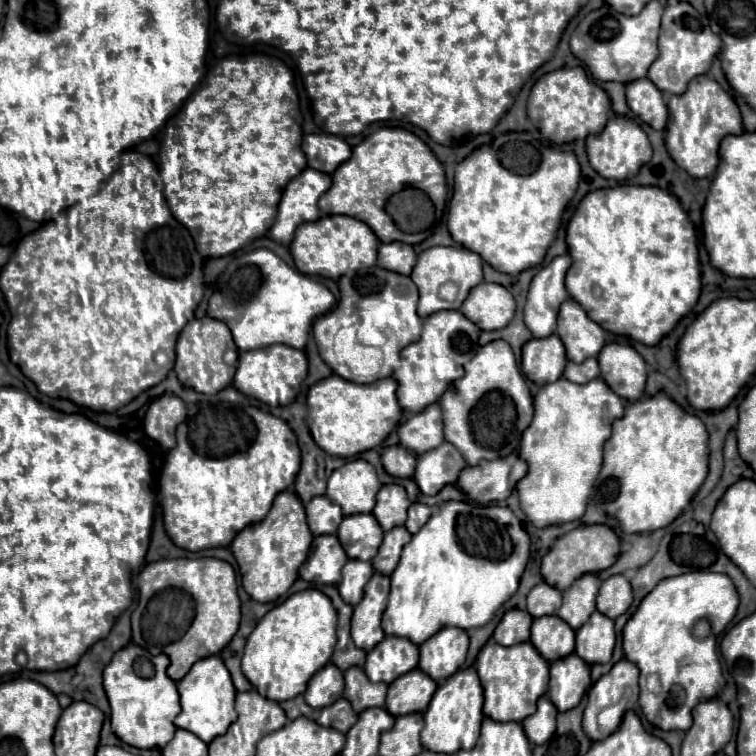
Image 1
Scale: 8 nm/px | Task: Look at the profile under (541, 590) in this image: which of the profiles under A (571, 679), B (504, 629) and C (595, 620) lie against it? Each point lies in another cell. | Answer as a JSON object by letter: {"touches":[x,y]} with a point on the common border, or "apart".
{"A":"apart","B":{"touches":[529,613]},"C":"apart"}

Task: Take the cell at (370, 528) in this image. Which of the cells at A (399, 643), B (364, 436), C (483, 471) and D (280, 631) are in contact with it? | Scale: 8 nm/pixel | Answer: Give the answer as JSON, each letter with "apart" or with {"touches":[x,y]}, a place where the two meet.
{"A":"apart","B":"apart","C":"apart","D":"apart"}

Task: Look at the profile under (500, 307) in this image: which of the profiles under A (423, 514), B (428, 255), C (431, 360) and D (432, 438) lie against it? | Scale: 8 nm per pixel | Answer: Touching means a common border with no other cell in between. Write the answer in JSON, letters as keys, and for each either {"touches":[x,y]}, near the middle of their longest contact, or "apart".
{"A":"apart","B":{"touches":[468,293]},"C":{"touches":[470,320]},"D":"apart"}

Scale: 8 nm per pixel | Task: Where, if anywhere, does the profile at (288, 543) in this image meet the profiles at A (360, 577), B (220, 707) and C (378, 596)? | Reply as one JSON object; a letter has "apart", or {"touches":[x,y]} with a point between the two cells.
{"A":"apart","B":"apart","C":"apart"}

